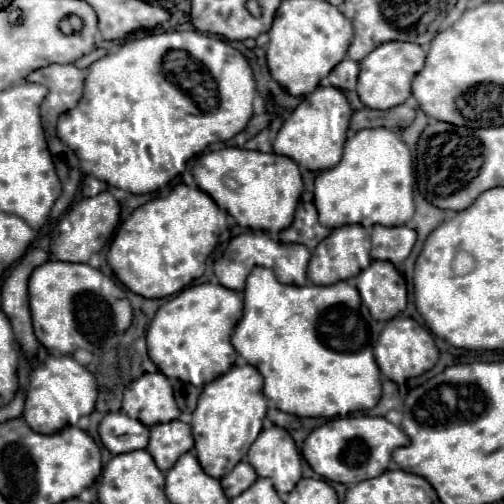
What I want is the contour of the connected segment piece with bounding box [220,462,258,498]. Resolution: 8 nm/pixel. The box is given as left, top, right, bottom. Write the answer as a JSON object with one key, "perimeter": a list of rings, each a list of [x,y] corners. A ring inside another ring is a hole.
{"perimeter":[[[240,462],[236,464],[236,468],[226,474],[220,482],[222,482],[222,488],[224,488],[224,494],[228,498],[236,498],[238,494],[242,494],[246,488],[250,488],[254,482],[256,482],[256,472],[254,468],[248,464],[248,462]]]}

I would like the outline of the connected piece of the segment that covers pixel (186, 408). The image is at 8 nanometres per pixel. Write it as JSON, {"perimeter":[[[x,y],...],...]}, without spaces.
{"perimeter":[[[174,382],[174,398],[182,412],[194,412],[200,390],[188,382]]]}

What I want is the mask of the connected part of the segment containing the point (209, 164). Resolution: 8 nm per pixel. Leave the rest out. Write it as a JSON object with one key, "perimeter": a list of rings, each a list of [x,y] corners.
{"perimeter":[[[223,147],[214,152],[203,153],[197,157],[192,174],[200,190],[210,194],[212,200],[222,210],[226,210],[240,226],[252,228],[252,230],[282,232],[284,228],[288,228],[288,224],[292,224],[292,216],[304,188],[298,164],[294,160],[288,160],[288,156],[280,156],[274,152],[264,154],[264,152],[244,150],[244,148]]]}

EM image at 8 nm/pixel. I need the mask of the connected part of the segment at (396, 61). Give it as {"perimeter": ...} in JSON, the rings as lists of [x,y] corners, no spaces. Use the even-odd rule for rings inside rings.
{"perimeter":[[[388,42],[380,44],[360,62],[360,76],[358,76],[356,92],[360,102],[372,110],[388,110],[394,108],[410,96],[410,82],[424,66],[426,52],[418,44],[404,44],[404,42]]]}

